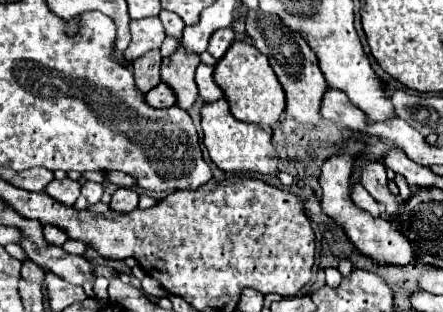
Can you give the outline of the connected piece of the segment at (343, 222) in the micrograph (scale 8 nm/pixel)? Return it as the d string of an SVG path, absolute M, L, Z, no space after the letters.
M351 140L349 144L345 144L347 148L343 148L343 152L333 154L321 168L321 176L319 176L319 186L323 190L323 198L321 198L321 208L323 212L333 218L349 236L349 240L355 244L355 248L365 254L367 258L379 262L379 264L399 264L405 266L413 260L413 248L409 244L409 240L405 240L405 236L385 218L373 218L369 212L357 208L355 204L351 204L351 196L349 196L349 176L351 176L351 168L353 168L353 158L361 154L361 144L357 144L355 140Z

